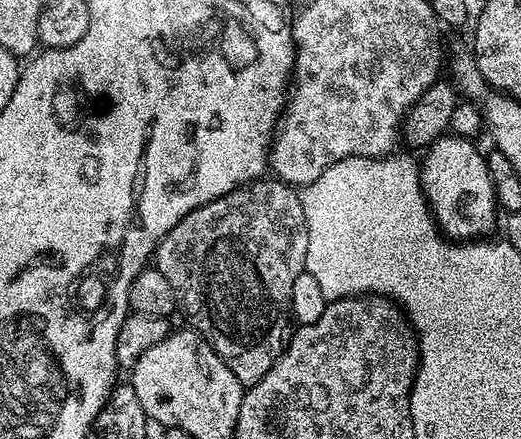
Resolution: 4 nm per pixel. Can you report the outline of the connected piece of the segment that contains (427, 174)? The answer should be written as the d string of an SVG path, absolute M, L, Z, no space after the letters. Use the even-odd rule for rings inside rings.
M453 134L434 141L425 149L423 156L426 157L421 157L420 160L422 193L426 195L430 213L438 223L442 235L455 242L473 242L489 237L493 228L495 231L500 209L494 199L486 156L478 153L478 148L472 141Z

